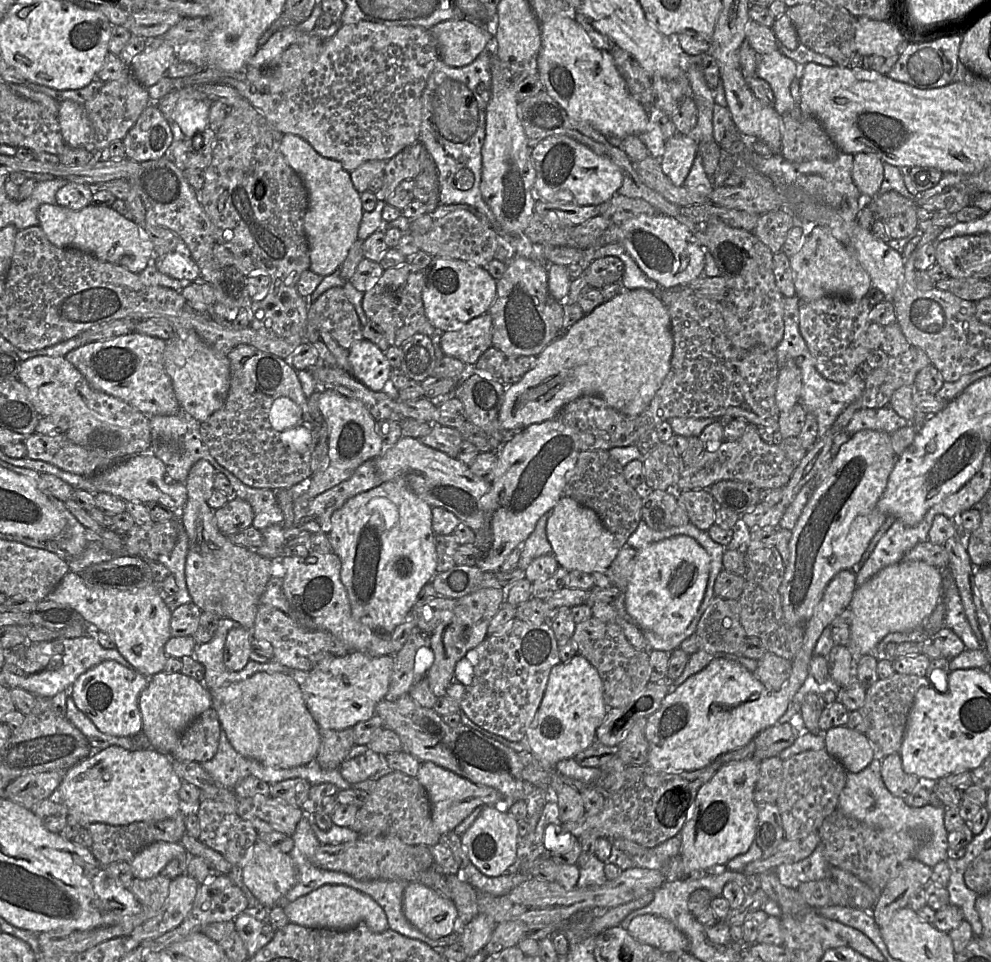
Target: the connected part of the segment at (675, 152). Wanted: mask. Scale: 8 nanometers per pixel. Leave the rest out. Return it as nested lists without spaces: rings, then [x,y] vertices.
[[[676,132],[665,143],[665,152],[661,158],[663,173],[674,185],[684,185],[697,153],[696,140],[692,136]]]

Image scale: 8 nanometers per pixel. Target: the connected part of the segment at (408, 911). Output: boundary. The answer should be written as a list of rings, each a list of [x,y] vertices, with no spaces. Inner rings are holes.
[[[419,881],[406,884],[403,912],[412,925],[433,940],[457,934],[458,910],[453,900],[438,895]]]

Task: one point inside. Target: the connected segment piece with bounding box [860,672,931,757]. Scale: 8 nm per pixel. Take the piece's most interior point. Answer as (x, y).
(888, 702)

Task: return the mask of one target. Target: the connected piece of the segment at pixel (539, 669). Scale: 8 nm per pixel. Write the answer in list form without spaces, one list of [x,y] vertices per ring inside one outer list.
[[[514,618],[500,634],[487,636],[463,658],[471,665],[472,680],[470,684],[463,685],[465,690],[459,702],[460,708],[472,722],[485,730],[520,742],[526,737],[526,731],[540,706],[551,669],[561,662],[558,641],[550,622],[533,624]]]

